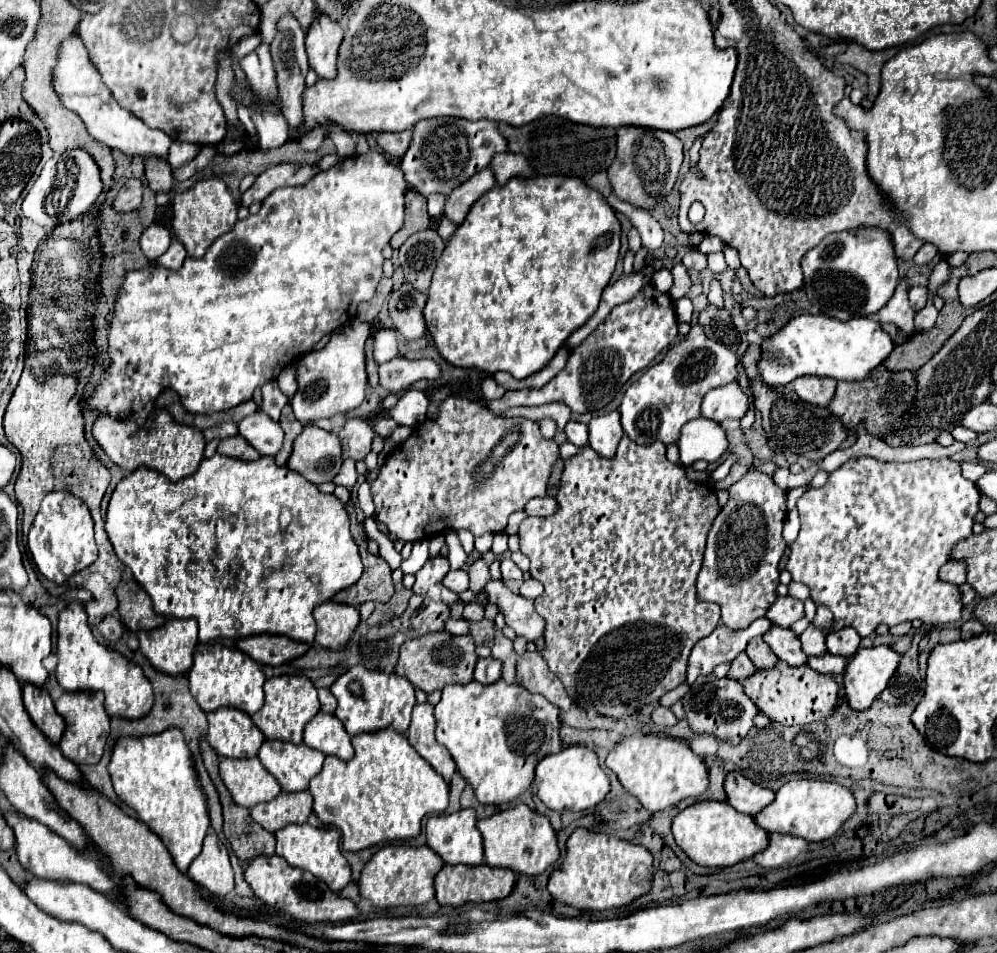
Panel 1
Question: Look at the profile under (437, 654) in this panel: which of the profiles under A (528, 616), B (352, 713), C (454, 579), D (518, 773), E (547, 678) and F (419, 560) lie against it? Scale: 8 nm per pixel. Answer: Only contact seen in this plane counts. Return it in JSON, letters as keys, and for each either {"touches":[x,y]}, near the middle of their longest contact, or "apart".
{"A":"apart","B":{"touches":[405,678]},"C":"apart","D":{"touches":[457,684]},"E":"apart","F":"apart"}

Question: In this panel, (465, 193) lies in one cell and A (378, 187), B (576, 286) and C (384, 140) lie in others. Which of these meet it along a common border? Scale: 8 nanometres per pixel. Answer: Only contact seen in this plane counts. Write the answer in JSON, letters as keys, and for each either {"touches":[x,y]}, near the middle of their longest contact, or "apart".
{"A":"apart","B":{"touches":[472,205]},"C":"apart"}

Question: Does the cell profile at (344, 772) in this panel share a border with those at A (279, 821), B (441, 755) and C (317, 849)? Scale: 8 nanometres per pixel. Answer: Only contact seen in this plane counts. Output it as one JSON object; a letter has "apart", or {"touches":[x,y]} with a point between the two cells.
{"A":{"touches":[312,798]},"B":{"touches":[424,759]},"C":{"touches":[340,837]}}

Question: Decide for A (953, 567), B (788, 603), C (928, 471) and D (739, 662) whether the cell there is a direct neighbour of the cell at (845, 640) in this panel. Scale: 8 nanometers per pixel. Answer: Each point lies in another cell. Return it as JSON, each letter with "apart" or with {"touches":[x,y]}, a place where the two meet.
{"A":"apart","B":"apart","C":{"touches":[851,627]},"D":"apart"}

